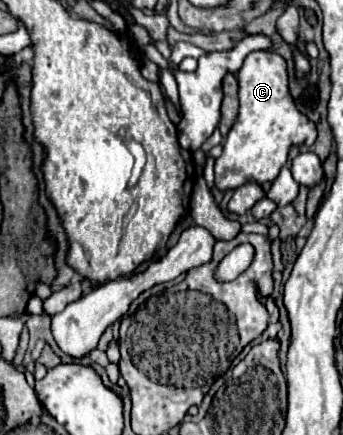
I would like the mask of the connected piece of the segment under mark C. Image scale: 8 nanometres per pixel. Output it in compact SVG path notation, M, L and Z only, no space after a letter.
M262 50L250 52L238 72L238 84L238 116L230 132L226 134L222 154L216 158L214 164L216 188L222 192L236 190L238 186L248 182L274 182L280 174L280 168L288 162L290 146L312 146L318 134L316 124L298 112L288 92L286 60L278 54L262 54Z

